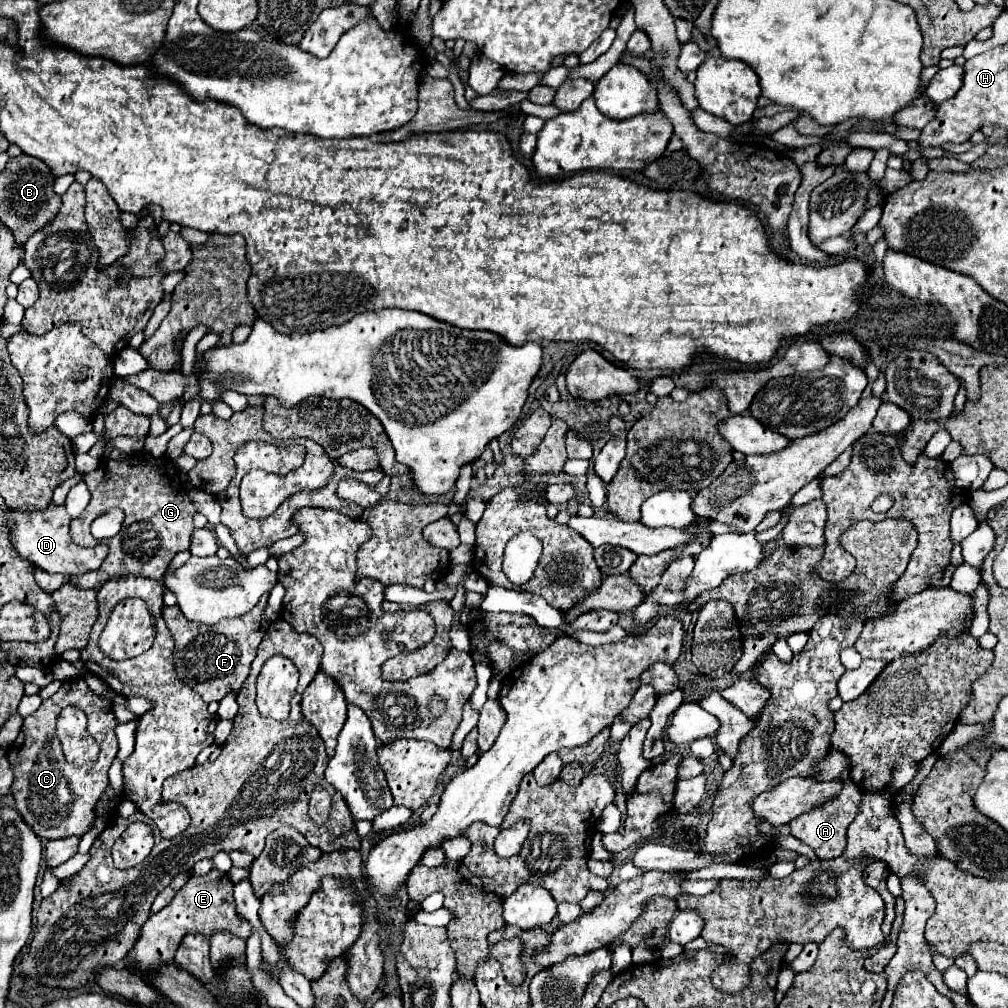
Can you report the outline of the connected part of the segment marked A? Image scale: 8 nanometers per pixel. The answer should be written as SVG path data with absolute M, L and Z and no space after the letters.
M843 781L843 789L839 791L839 797L833 797L831 801L825 801L819 805L819 809L811 809L811 813L803 813L803 817L797 817L791 821L789 829L791 835L801 839L805 845L809 845L819 861L829 861L835 857L841 857L847 845L847 827L855 819L855 813L859 811L861 805L861 791L853 785L853 781Z

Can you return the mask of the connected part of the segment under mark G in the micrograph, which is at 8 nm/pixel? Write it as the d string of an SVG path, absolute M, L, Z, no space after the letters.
M149 453L123 455L119 461L103 457L99 467L85 477L91 491L91 503L79 519L71 521L71 539L79 545L99 543L99 539L95 539L89 531L91 519L87 515L103 515L109 509L121 509L125 513L125 521L119 535L105 539L109 545L105 565L101 565L97 571L69 577L75 587L97 589L103 583L123 575L153 577L159 581L173 555L189 549L195 507L189 501L185 487L177 481L177 473L169 467L173 467L173 463L167 457L151 457Z

